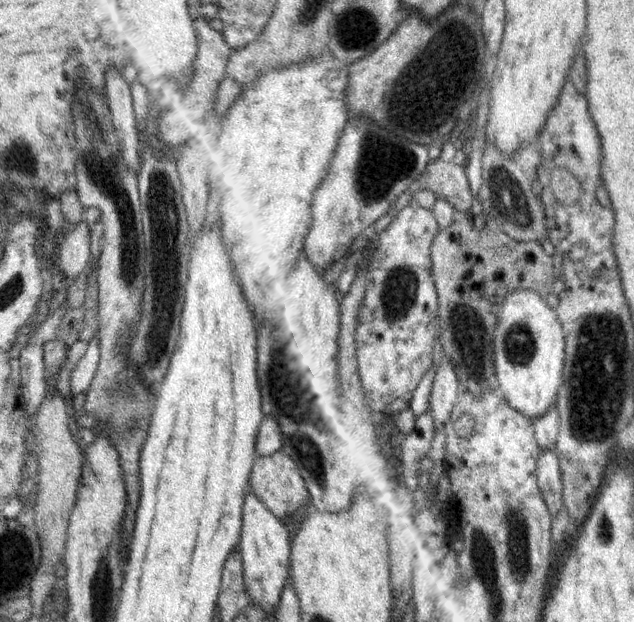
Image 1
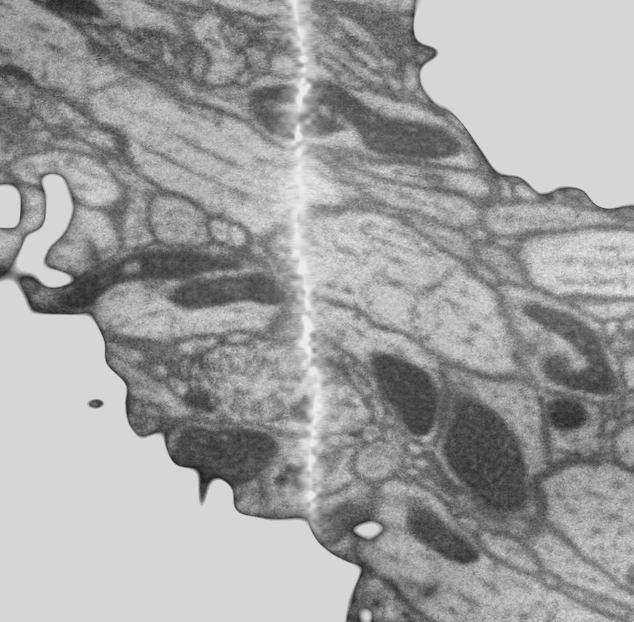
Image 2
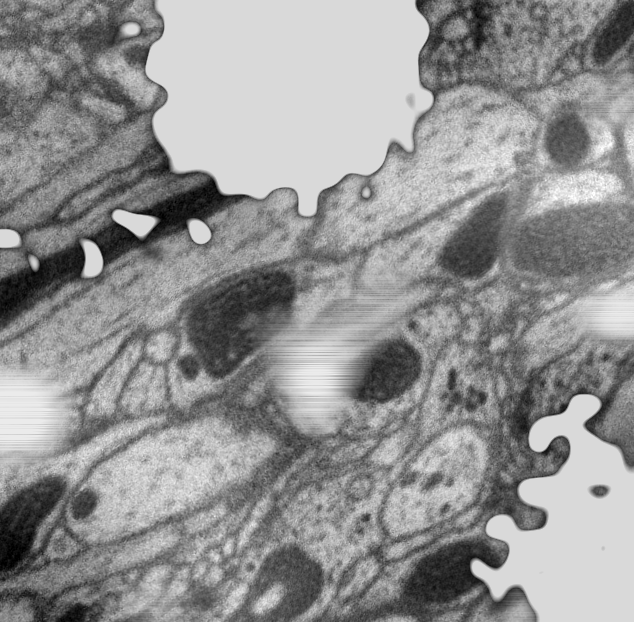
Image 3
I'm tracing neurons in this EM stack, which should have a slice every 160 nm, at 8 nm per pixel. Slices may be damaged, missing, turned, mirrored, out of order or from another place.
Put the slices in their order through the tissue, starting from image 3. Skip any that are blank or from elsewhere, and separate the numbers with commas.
3, 1, 2

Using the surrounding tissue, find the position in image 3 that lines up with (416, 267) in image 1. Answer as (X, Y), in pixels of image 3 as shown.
(418, 365)

